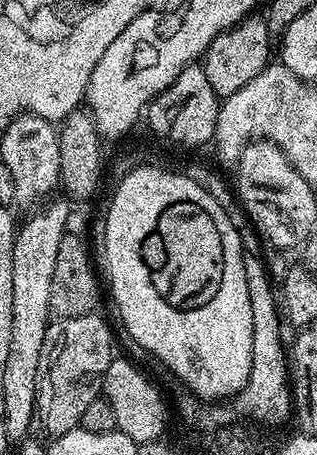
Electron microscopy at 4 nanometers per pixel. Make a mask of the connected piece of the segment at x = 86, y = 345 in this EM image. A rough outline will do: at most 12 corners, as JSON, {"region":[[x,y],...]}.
{"region":[[99,312],[59,316],[41,344],[37,426],[82,423],[107,371]]}

